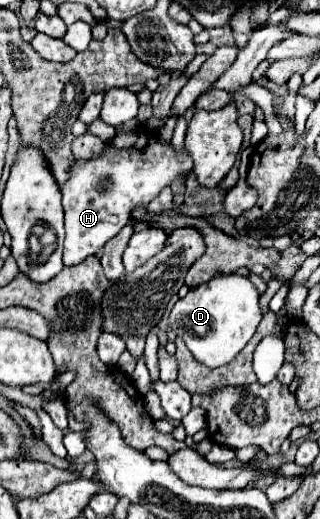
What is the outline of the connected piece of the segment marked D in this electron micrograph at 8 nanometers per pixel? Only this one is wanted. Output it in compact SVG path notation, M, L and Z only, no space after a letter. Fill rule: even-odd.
M217 275L209 283L189 289L187 297L177 301L169 315L169 329L185 341L193 357L207 367L227 365L253 337L263 311L259 309L259 293L249 277Z

